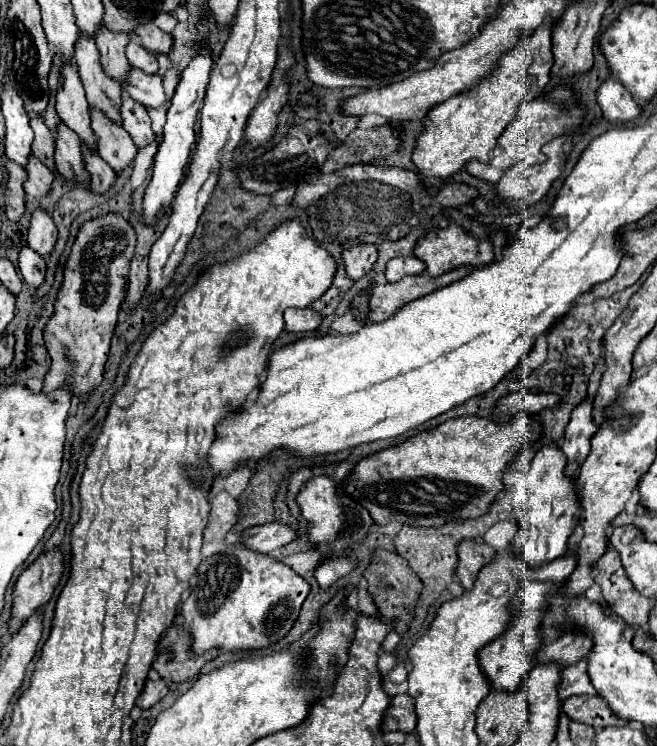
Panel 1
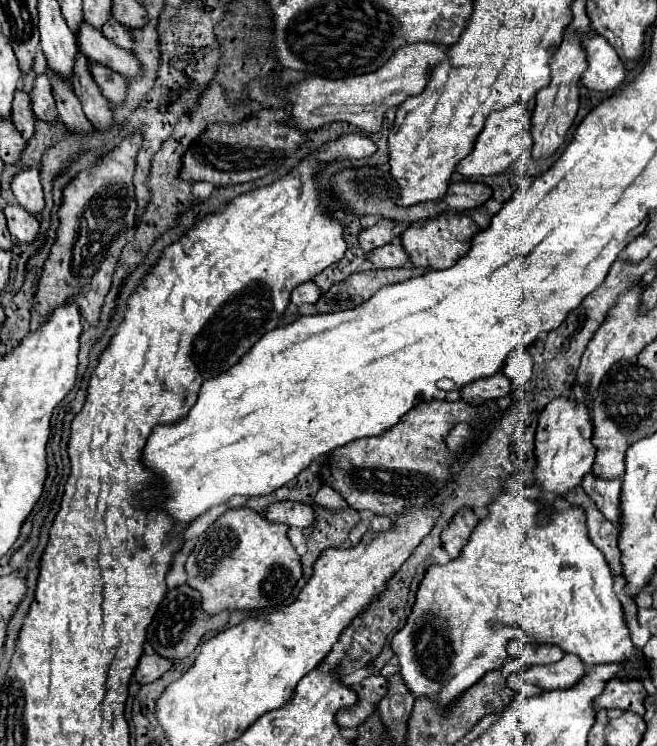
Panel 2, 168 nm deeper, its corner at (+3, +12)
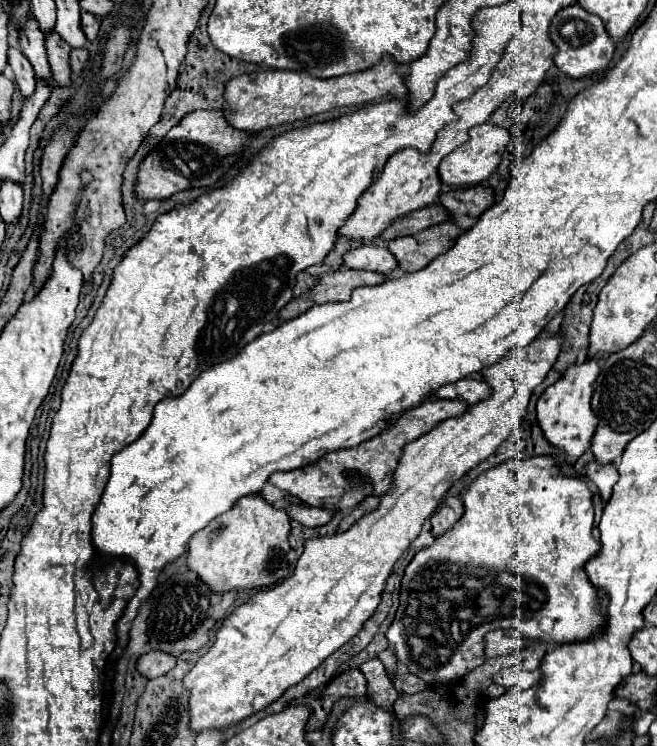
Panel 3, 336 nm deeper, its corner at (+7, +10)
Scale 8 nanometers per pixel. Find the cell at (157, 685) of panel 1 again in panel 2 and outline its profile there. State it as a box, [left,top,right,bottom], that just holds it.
[133,654,173,684]

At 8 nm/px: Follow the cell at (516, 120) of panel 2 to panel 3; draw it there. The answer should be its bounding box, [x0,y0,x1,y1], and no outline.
[439,120,511,186]

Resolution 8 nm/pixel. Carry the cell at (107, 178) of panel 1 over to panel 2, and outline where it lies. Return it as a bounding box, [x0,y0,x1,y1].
[49,70,91,132]

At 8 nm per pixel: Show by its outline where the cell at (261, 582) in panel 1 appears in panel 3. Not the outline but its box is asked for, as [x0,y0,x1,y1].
[187,494,289,594]

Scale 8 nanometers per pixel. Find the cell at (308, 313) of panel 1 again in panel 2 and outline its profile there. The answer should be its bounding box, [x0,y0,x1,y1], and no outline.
[291,280,321,306]

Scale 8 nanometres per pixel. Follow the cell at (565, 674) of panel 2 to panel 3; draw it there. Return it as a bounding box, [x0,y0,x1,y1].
[493,666,543,690]

